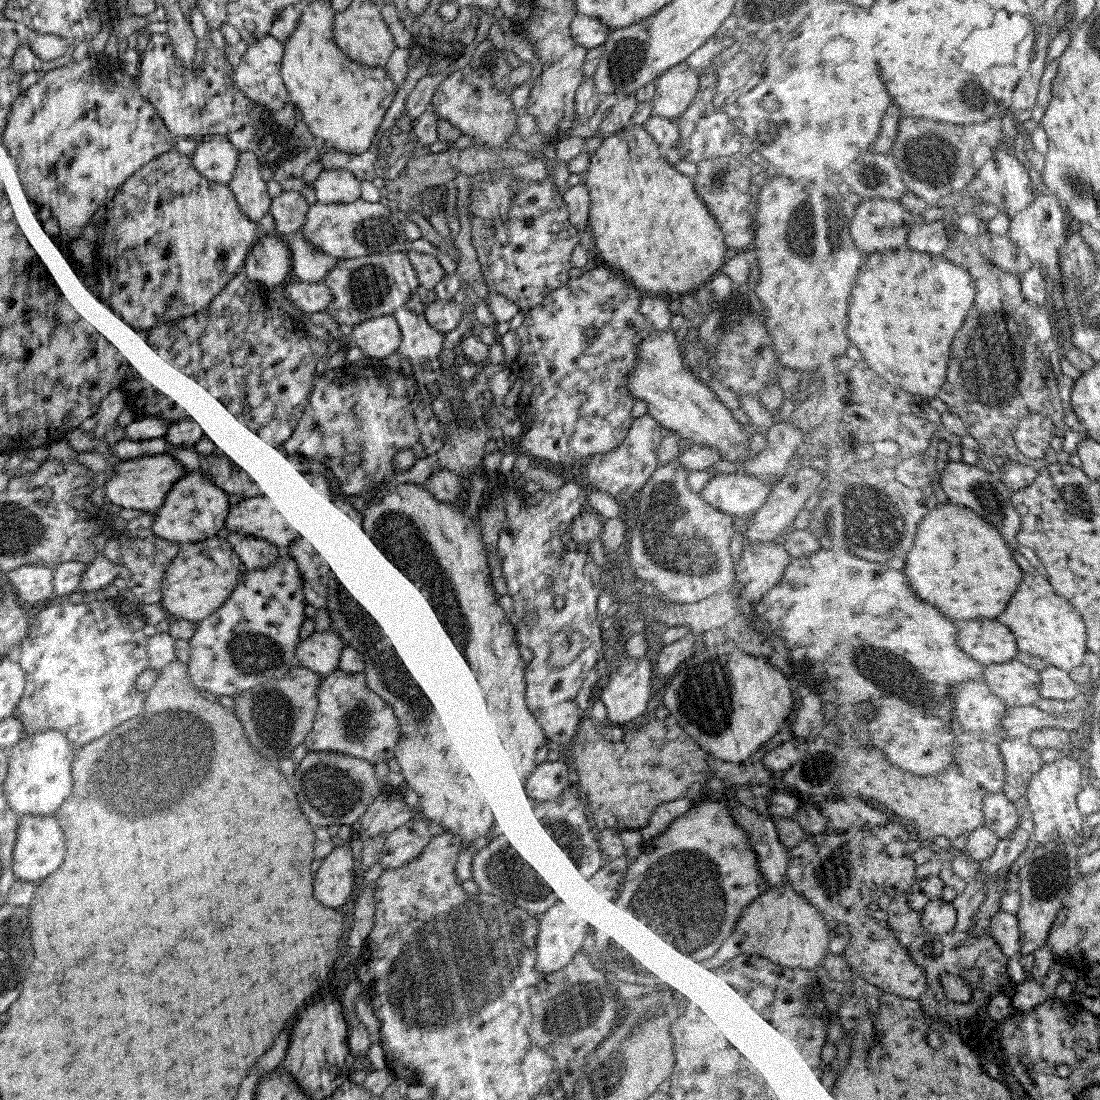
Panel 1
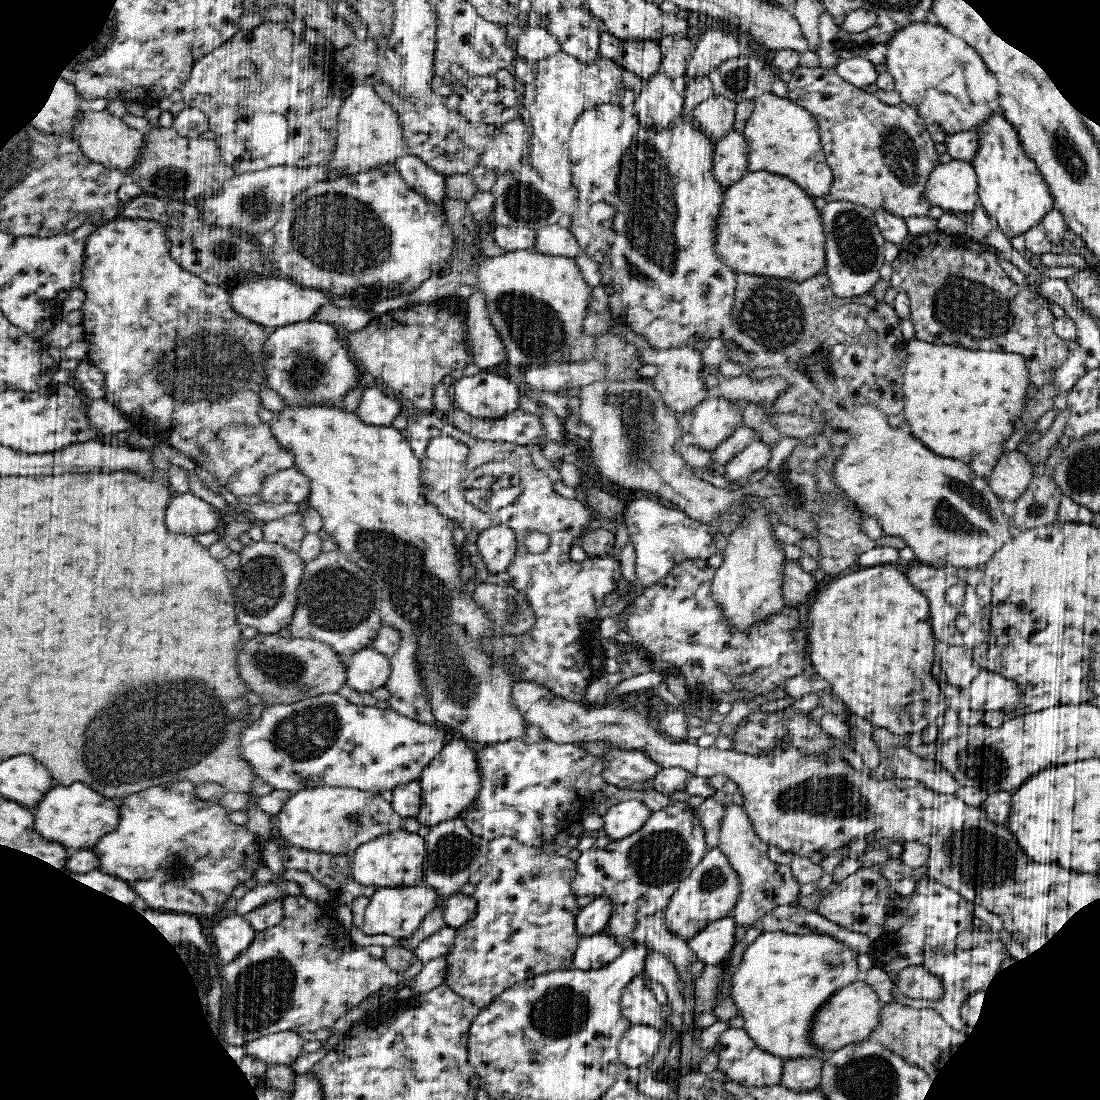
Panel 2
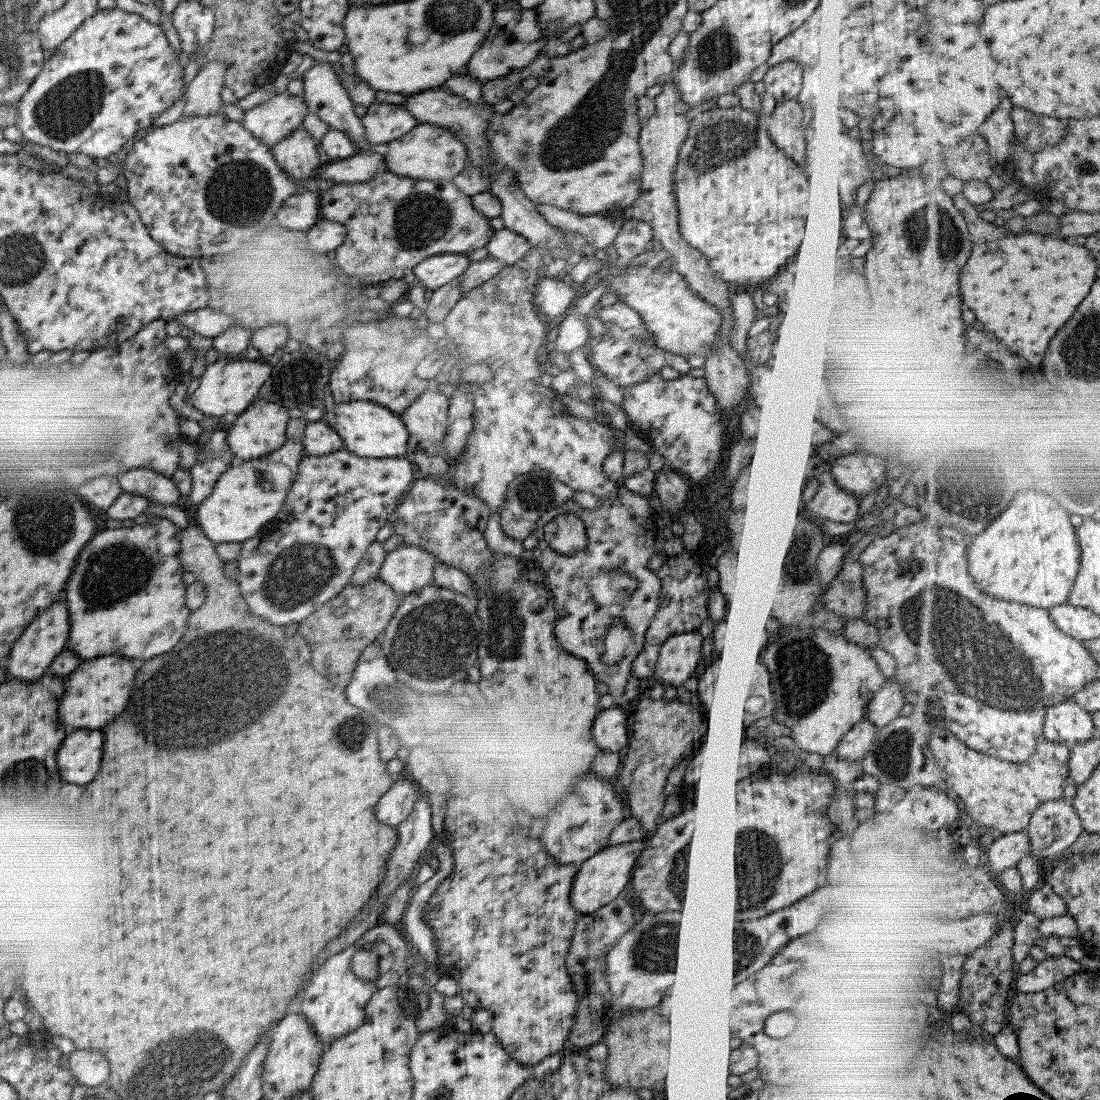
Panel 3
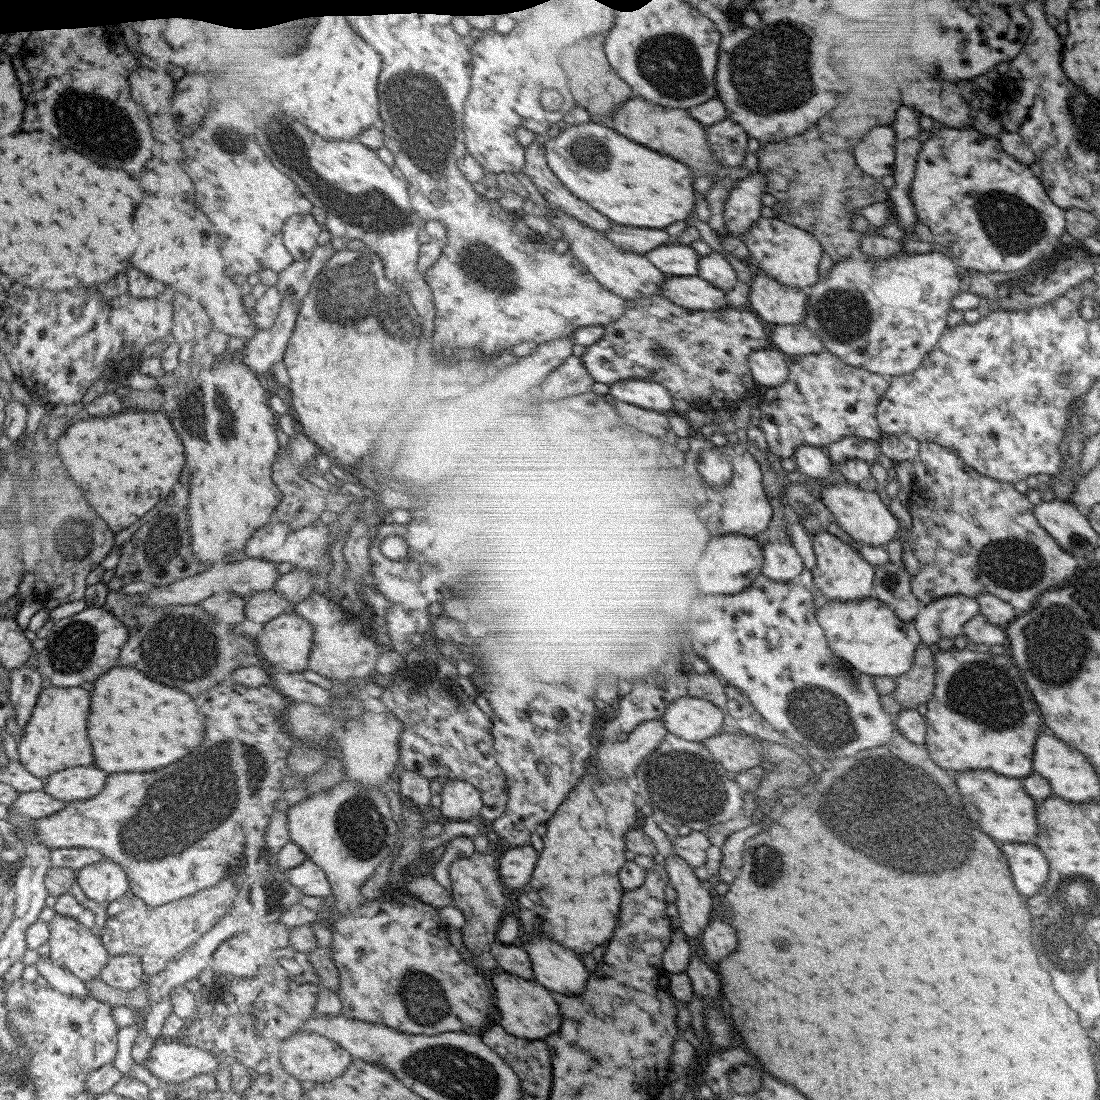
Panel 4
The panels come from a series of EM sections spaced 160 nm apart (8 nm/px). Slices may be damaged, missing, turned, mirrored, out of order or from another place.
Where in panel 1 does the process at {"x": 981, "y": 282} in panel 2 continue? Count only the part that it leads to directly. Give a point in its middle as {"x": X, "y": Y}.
{"x": 999, "y": 369}

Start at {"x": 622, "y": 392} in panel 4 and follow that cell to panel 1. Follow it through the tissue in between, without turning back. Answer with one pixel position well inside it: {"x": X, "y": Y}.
{"x": 376, "y": 338}

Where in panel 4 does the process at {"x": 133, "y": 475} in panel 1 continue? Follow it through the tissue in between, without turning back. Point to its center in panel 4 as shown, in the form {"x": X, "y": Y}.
{"x": 863, "y": 515}

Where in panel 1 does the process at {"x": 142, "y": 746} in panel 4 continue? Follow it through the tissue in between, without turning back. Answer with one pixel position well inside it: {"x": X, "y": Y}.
{"x": 965, "y": 570}

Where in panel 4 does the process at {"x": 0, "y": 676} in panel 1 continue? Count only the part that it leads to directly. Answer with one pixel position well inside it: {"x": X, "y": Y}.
{"x": 1072, "y": 779}

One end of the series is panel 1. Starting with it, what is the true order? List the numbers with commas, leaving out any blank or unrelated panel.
1, 2, 3, 4

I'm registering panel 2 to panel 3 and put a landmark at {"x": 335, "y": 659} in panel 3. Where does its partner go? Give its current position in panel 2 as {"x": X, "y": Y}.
{"x": 256, "y": 655}

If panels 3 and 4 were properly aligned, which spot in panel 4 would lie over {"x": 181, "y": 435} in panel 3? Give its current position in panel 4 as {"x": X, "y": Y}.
{"x": 916, "y": 564}

